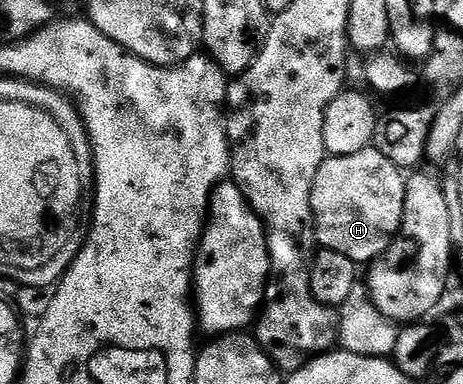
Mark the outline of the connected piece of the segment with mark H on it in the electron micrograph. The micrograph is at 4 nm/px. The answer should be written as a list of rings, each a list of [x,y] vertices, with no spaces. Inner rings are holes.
[[[372,148],[351,156],[326,157],[311,192],[316,245],[340,252],[352,262],[372,264],[392,244],[401,227],[405,180],[401,167]]]

